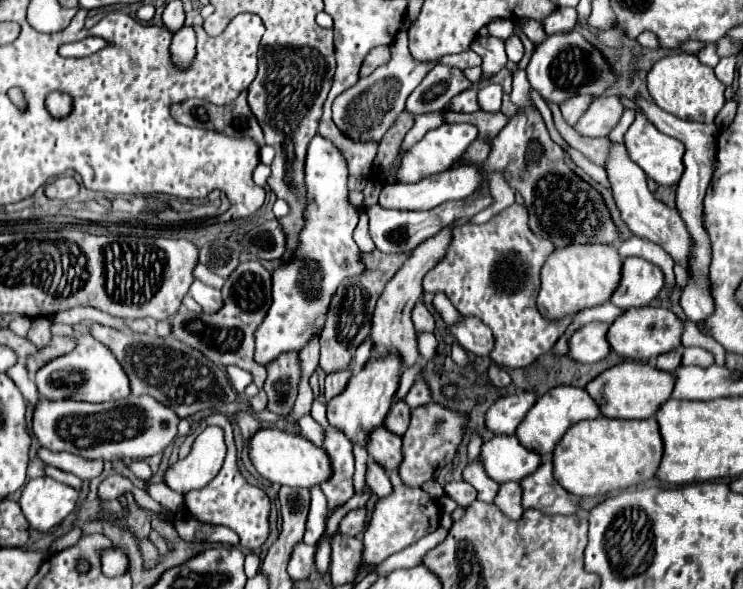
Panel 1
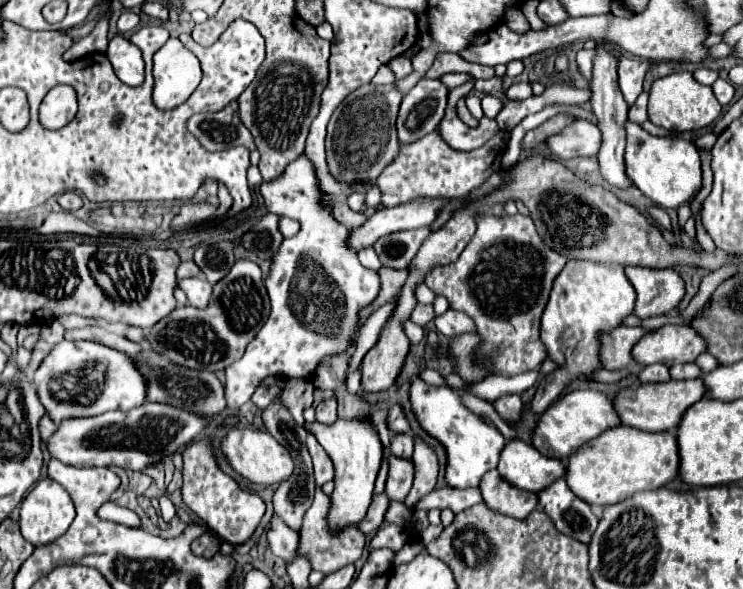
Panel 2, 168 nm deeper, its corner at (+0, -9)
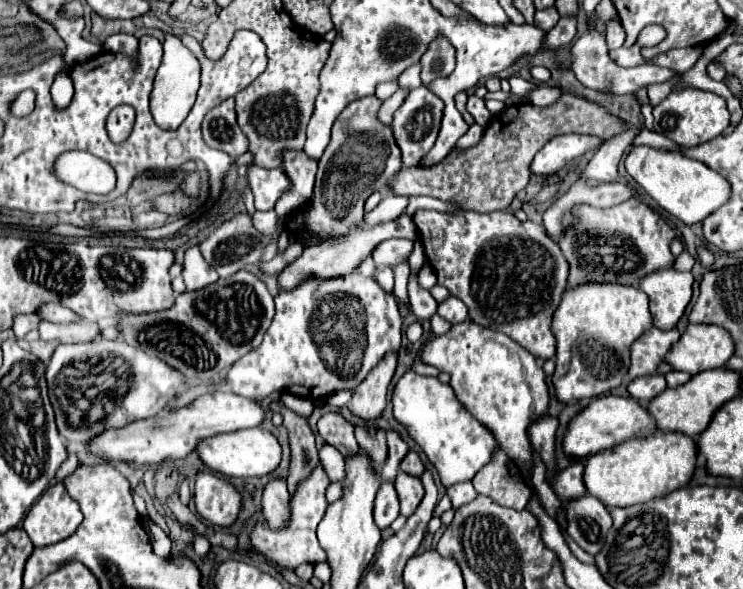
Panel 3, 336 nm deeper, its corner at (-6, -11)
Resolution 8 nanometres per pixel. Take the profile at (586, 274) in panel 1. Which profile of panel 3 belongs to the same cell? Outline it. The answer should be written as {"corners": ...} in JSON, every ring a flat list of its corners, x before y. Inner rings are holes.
{"corners":[[584,283,582,287,574,287,574,291,566,289,552,317,552,333,556,337,556,371,552,375,552,383,556,399,560,403,570,403,596,397,608,389,618,387,626,379,632,341,650,327,652,315,648,311,648,297,638,287,616,283]]}

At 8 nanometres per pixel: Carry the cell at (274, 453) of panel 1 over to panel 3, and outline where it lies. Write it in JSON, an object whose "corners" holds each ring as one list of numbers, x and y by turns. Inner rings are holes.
{"corners":[[260,427,242,429,226,435,214,435,198,443,196,451,200,453,200,459,204,461,204,465,228,477,264,477,274,473,282,461,278,439,270,431,264,431]]}

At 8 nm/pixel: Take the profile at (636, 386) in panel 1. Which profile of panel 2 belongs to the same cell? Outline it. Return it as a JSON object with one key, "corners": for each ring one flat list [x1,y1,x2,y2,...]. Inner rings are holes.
{"corners":[[700,377,690,379,690,381,672,379,668,383,648,383,648,385,628,387,628,389,622,389,614,397,614,407,616,407,622,423,628,427,636,427,642,431,676,431,684,411,706,395,704,387,706,385]]}

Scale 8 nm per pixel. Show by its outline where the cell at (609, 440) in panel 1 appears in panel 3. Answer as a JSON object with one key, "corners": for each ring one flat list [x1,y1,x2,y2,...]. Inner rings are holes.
{"corners":[[656,431,650,437,630,439,612,449,598,451,588,457,584,469,584,485,590,495,606,507,630,507,646,503,654,497,664,497,686,485,696,465,696,443,692,437,676,431]]}

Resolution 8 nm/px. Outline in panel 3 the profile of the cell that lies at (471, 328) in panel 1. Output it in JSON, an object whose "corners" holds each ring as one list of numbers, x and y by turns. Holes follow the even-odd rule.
{"corners":[[448,297,444,303,438,305,438,315,454,325,454,323,462,323,468,319,468,309,460,299]]}

